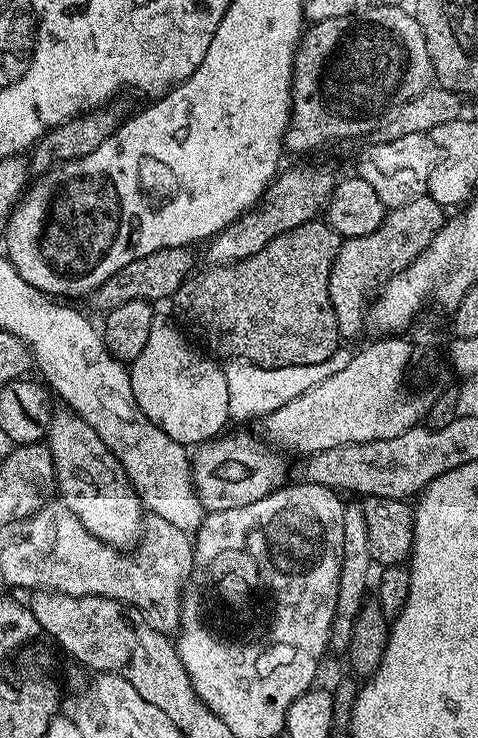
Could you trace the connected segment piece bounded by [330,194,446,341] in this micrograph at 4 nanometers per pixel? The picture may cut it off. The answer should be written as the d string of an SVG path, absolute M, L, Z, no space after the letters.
M425 194L391 209L378 226L378 230L361 236L349 236L341 243L330 272L330 302L334 306L334 318L338 318L338 330L345 341L354 339L363 330L364 320L366 324L366 317L370 312L370 301L374 296L372 287L379 280L388 282L397 273L406 270L427 247L432 245L432 239L445 224L446 213L444 212L446 212L445 205L434 202L432 196Z

